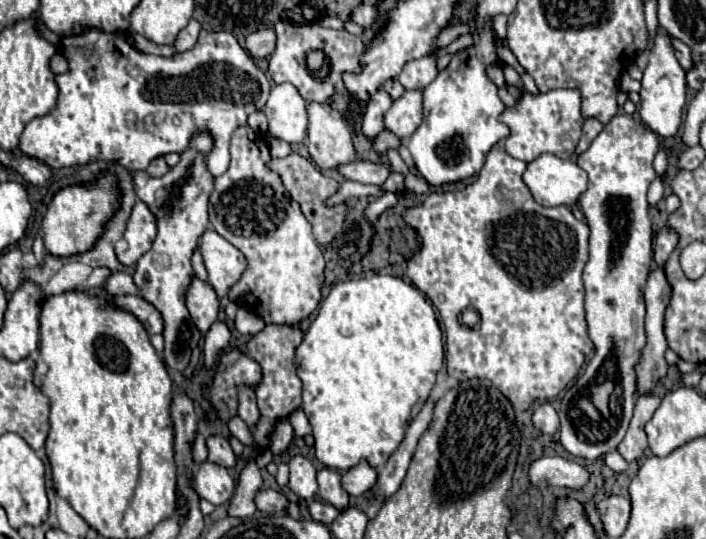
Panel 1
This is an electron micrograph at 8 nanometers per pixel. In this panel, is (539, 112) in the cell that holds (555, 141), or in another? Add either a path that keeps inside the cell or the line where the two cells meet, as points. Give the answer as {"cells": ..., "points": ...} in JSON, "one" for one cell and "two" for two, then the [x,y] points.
{"cells":"one","points":[[550,127]]}

